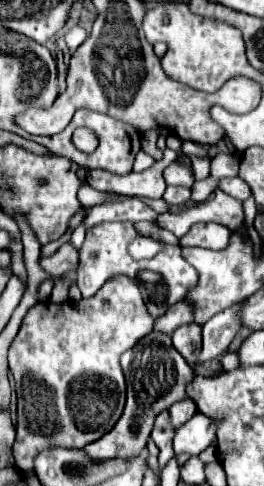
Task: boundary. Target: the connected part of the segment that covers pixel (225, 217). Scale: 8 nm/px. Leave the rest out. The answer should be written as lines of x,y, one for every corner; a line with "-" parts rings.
215,190
215,197
200,204
191,204
188,208
171,217
158,217
160,227
172,231
176,237
184,237
188,229
196,223
222,223
228,229
236,229
244,219
242,203
232,199
221,190

